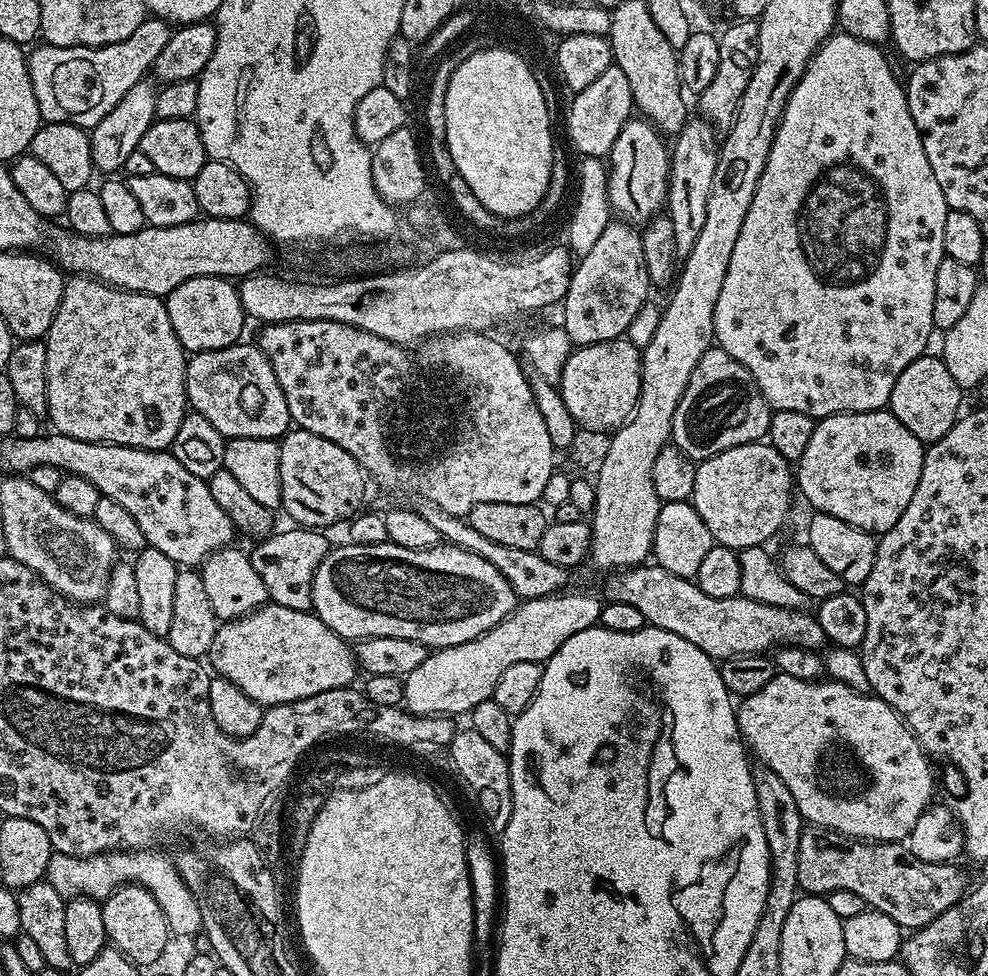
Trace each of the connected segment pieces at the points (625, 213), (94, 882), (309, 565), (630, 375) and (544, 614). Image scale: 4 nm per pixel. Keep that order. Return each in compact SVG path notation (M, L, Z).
M643 118L629 119L614 142L608 169L608 202L619 219L643 226L665 207L668 199L670 148L665 137Z
M117 850L86 857L56 854L52 857L46 879L60 896L87 896L101 902L122 884L141 884L150 890L150 894L154 894L154 902L162 906L162 914L166 914L168 930L173 937L192 936L202 928L196 896L190 886L186 886L175 863L171 859L168 861L160 850Z
M288 526L285 532L273 531L271 536L263 537L256 549L251 549L252 565L266 586L266 594L271 603L286 606L290 610L309 611L312 607L312 587L314 574L330 551L330 543L323 531L303 526Z
M627 338L585 344L569 354L558 389L567 410L585 432L611 433L636 411L640 397L641 349Z
M561 590L553 596L543 596L517 603L514 611L498 626L483 632L478 638L470 638L470 642L462 642L458 646L438 648L429 651L426 662L416 667L410 675L403 677L404 703L407 711L415 716L451 716L460 718L460 715L471 713L478 702L492 699L494 686L498 686L498 678L509 666L517 662L538 662L544 664L552 657L567 640L574 638L582 630L593 627L599 621L601 601L596 601L588 592L568 592Z

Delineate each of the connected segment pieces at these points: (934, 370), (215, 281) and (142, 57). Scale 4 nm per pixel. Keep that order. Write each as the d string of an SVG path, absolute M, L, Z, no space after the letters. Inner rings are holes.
M925 354L919 356L902 374L898 374L898 382L894 382L894 390L888 399L888 408L914 438L918 438L920 443L927 446L938 438L942 438L955 426L958 417L961 415L960 396L962 389L958 382L954 382L954 377L950 375L950 370L946 370L943 359L939 355L931 356Z
M223 276L190 278L167 296L166 303L170 314L170 326L174 326L174 334L185 353L222 350L243 337L240 335L243 334L246 323L244 307L237 285L231 279Z
M146 18L130 38L113 44L101 44L89 46L86 44L67 44L66 46L54 46L47 42L41 43L41 48L33 47L27 53L30 80L34 86L34 94L38 98L38 110L41 121L53 124L54 122L66 122L85 130L91 130L95 124L102 122L122 98L126 98L126 90L134 86L138 81L145 79L153 71L158 54L166 50L166 42L170 42L174 28L167 20L159 18Z

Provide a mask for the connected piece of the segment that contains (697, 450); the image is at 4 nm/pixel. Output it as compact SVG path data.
M713 346L698 358L698 366L694 366L690 382L686 382L682 402L678 402L678 410L674 410L670 440L691 460L699 462L734 446L763 441L773 411L762 390L758 390L750 370L730 358L726 350Z

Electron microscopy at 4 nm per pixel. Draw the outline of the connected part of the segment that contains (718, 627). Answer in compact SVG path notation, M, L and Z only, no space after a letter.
M645 562L623 570L616 570L604 584L604 592L611 602L626 602L642 613L651 627L670 630L678 638L686 638L698 650L719 662L734 654L751 652L771 653L781 646L811 648L825 647L824 631L815 615L798 609L784 609L752 601L738 595L734 598L710 598L692 580L660 567L655 562Z

